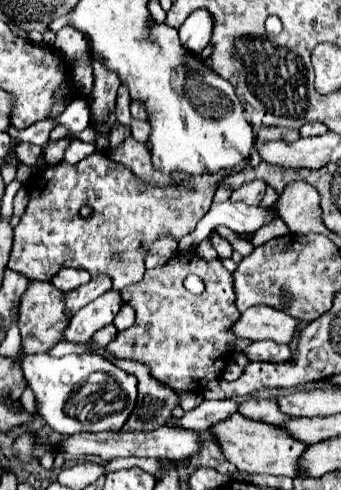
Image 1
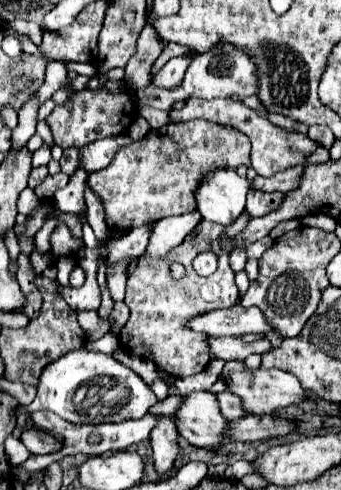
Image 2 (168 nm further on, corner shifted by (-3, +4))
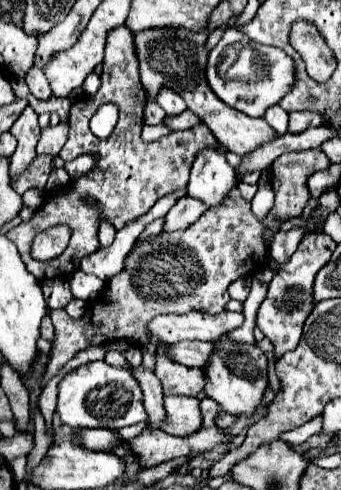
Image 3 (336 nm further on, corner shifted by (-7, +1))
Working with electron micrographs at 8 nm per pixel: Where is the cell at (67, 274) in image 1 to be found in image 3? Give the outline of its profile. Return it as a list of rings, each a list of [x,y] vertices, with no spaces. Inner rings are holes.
[[[75,271],[69,279],[69,285],[71,285],[71,291],[77,299],[83,299],[83,301],[93,301],[101,289],[103,289],[103,281],[99,277],[91,277],[87,273],[81,273],[81,271]]]

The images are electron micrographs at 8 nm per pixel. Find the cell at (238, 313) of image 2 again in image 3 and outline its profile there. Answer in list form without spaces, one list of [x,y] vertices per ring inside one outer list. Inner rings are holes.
[[[191,311],[185,315],[159,315],[147,327],[151,333],[151,343],[143,349],[143,365],[154,371],[157,341],[165,343],[179,343],[185,339],[217,341],[221,335],[227,335],[233,329],[241,327],[243,321],[245,321],[243,313],[231,311],[223,311],[217,315],[199,311]]]

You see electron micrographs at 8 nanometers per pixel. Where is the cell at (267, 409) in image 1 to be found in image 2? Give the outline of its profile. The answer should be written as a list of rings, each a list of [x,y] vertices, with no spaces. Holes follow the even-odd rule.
[[[223,390],[223,392],[217,394],[217,400],[219,400],[221,414],[223,414],[227,420],[235,420],[235,418],[245,416],[245,410],[241,408],[241,400],[239,400],[235,394]],[[235,408],[237,408],[237,410],[235,410]],[[233,410],[235,410],[235,412],[233,412]]]

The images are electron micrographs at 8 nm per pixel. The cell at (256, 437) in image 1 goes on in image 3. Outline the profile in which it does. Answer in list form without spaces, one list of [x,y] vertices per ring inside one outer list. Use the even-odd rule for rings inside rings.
[[[179,395],[165,397],[167,421],[163,423],[163,431],[177,437],[187,437],[197,433],[203,427],[199,403],[201,401],[197,397],[179,397]]]

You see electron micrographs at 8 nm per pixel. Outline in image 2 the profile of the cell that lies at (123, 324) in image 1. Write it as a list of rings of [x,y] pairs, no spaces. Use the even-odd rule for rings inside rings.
[[[115,302],[113,312],[111,312],[111,316],[109,316],[111,326],[113,326],[113,328],[123,328],[125,322],[127,322],[127,318],[129,318],[129,308],[125,306],[125,302]]]

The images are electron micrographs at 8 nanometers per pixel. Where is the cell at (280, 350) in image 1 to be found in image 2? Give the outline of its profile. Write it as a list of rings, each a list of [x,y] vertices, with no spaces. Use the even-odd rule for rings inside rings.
[[[209,338],[209,356],[217,360],[245,360],[249,354],[265,354],[271,350],[269,340],[255,340],[255,342],[243,342],[239,338]]]

